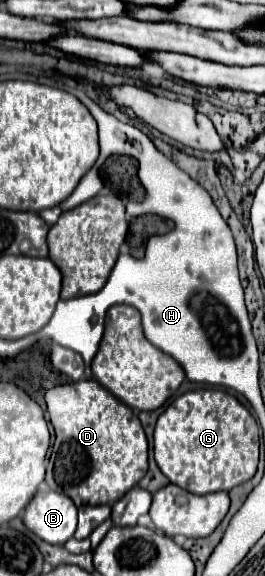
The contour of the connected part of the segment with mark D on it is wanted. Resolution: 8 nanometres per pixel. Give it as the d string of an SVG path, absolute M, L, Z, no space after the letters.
M78 380L54 386L44 394L46 410L54 426L56 438L46 468L46 482L52 490L72 498L76 506L82 504L114 504L120 500L148 470L148 442L138 416L130 406L120 402L112 392L104 390L96 380Z

